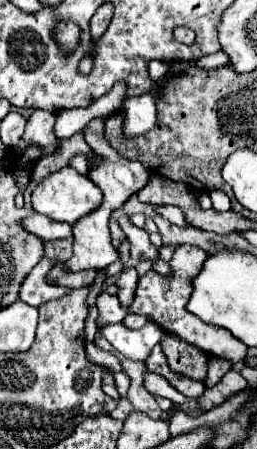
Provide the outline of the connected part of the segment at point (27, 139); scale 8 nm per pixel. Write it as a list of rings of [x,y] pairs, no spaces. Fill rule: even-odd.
[[[35,109],[27,121],[27,129],[25,129],[25,135],[21,139],[21,149],[23,145],[27,143],[37,143],[45,149],[45,153],[53,151],[55,149],[55,143],[57,143],[57,137],[54,133],[55,115],[49,113],[49,111],[43,111],[43,109]]]

